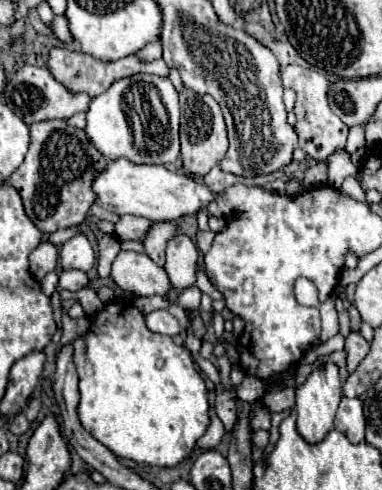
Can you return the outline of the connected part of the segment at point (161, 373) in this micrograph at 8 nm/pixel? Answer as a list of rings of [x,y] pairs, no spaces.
[[[106,304],[92,318],[92,326],[84,338],[74,342],[74,362],[80,376],[80,422],[86,432],[118,458],[148,466],[178,466],[192,454],[198,438],[204,436],[210,426],[206,384],[190,352],[184,346],[176,346],[170,336],[150,332],[144,324],[144,316],[134,306]]]

